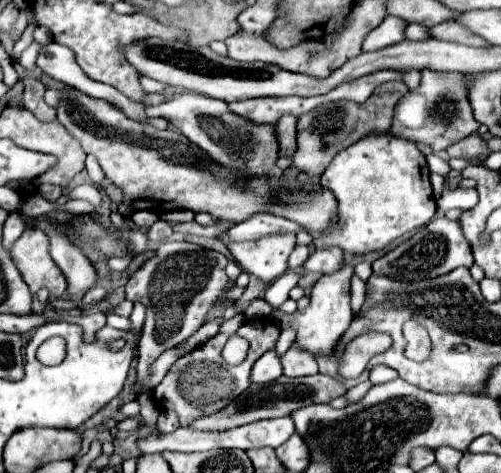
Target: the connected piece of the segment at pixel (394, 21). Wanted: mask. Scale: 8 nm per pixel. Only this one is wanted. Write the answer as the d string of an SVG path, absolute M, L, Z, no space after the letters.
M387 16L363 42L363 52L375 52L379 48L387 48L391 44L397 44L403 40L403 28L405 20Z

